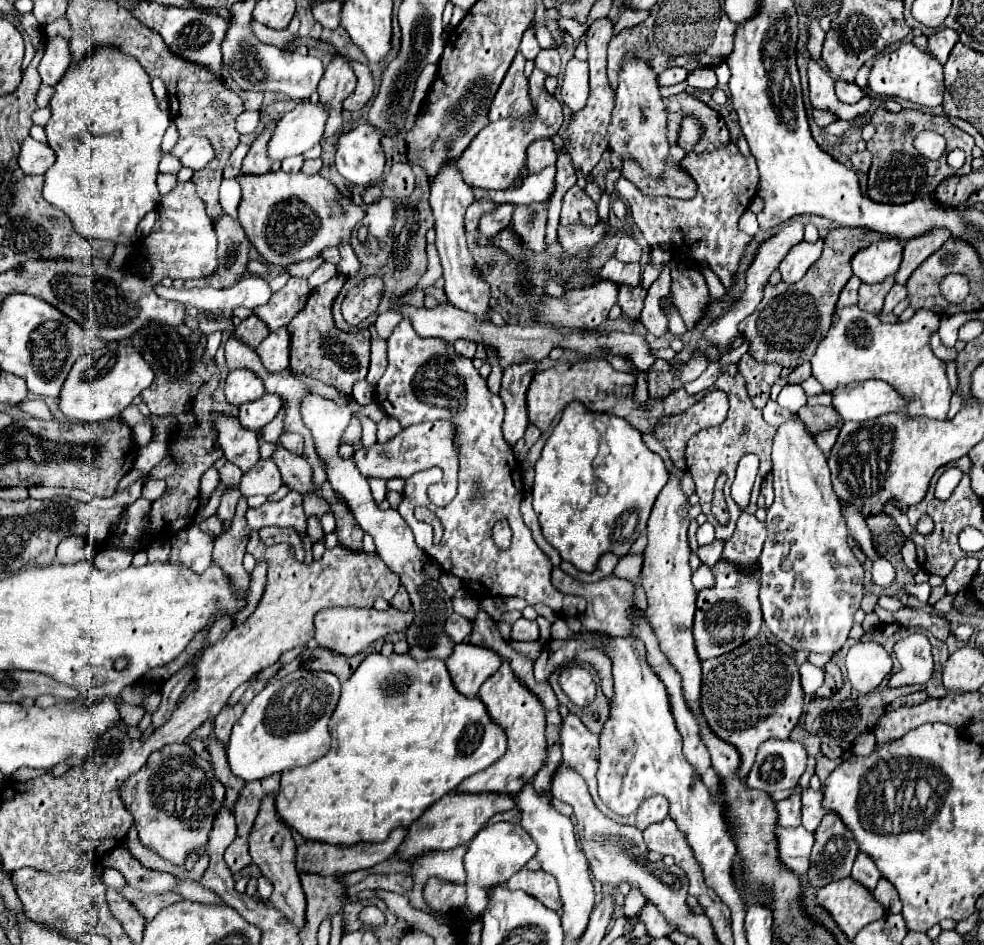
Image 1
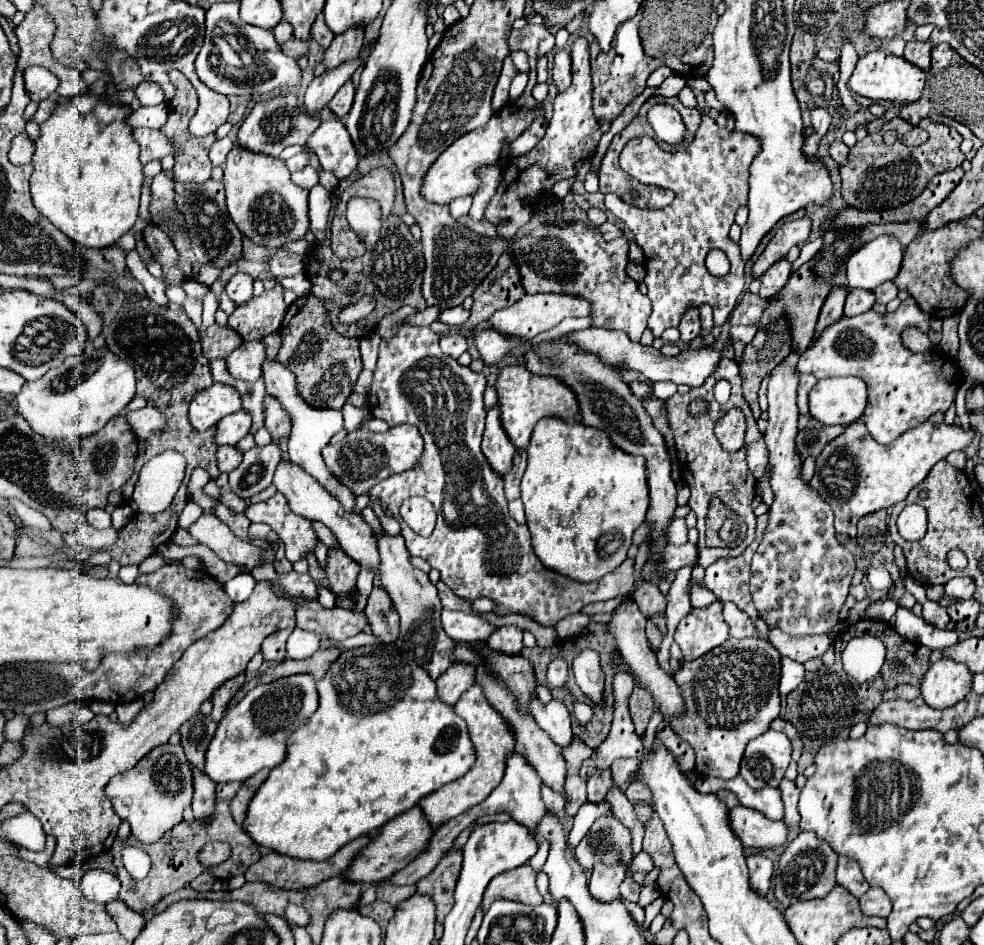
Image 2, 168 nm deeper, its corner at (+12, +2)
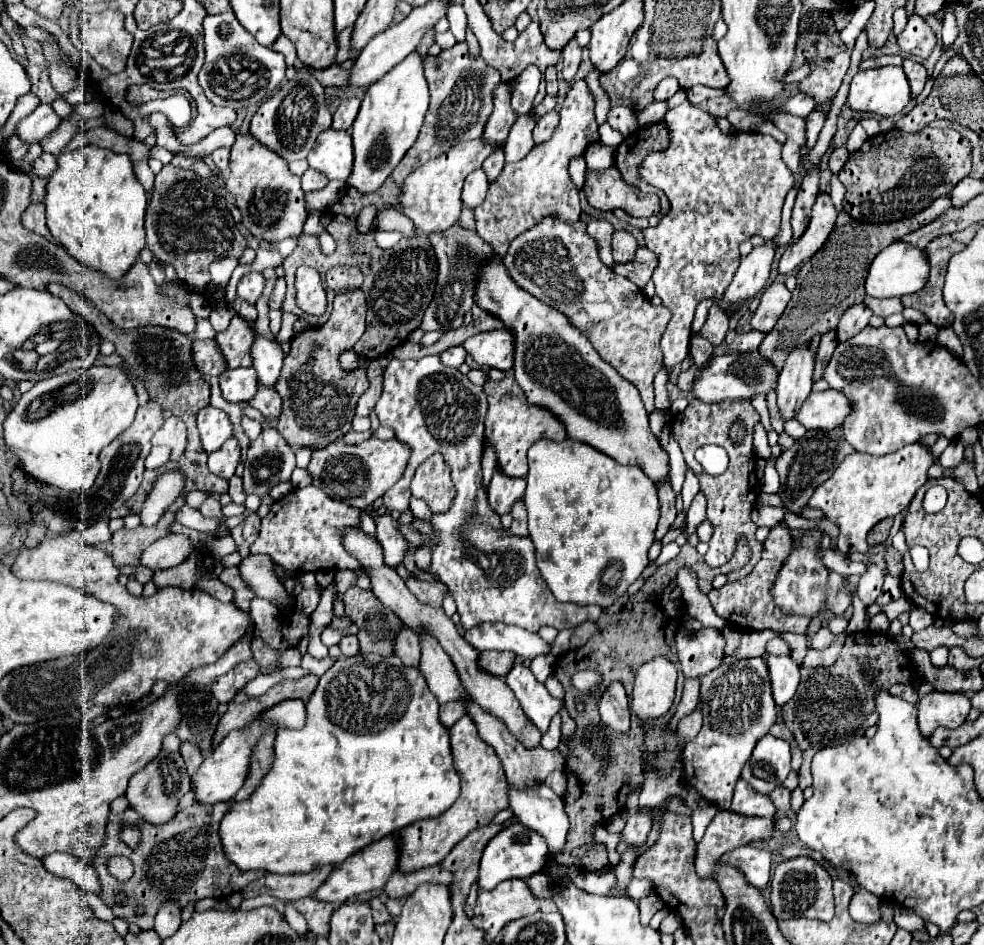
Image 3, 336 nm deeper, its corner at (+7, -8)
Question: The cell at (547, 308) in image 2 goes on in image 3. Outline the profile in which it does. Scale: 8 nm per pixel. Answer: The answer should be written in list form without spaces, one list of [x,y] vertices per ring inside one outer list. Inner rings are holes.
[[[491,330],[475,334],[465,340],[463,348],[473,356],[473,360],[485,368],[511,370],[513,368],[513,334],[509,330]]]

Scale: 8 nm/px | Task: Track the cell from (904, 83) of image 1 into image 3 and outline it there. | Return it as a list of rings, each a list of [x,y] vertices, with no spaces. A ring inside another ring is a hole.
[[[901,66],[859,70],[851,80],[847,102],[853,110],[873,112],[885,118],[901,114],[911,102],[909,80]]]

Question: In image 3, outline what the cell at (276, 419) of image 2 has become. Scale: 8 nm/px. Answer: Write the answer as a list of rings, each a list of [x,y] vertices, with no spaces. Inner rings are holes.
[[[259,384],[259,390],[255,398],[249,402],[253,408],[257,408],[267,418],[279,418],[281,416],[281,396],[263,384]]]

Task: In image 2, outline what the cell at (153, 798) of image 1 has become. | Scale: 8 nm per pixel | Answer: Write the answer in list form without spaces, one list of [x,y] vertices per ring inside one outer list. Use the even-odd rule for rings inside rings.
[[[162,744],[150,750],[132,770],[114,776],[106,788],[114,812],[128,820],[132,834],[142,844],[152,844],[182,820],[182,812],[192,802],[192,768],[182,746]]]

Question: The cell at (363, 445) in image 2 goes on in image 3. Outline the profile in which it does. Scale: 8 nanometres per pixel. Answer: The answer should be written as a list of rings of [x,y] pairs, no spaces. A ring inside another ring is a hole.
[[[371,436],[355,446],[333,442],[325,450],[313,450],[313,462],[307,468],[313,474],[313,486],[321,488],[329,498],[349,502],[349,506],[363,510],[369,508],[373,500],[381,498],[401,478],[409,462],[409,454],[409,446],[397,438],[383,442]]]

